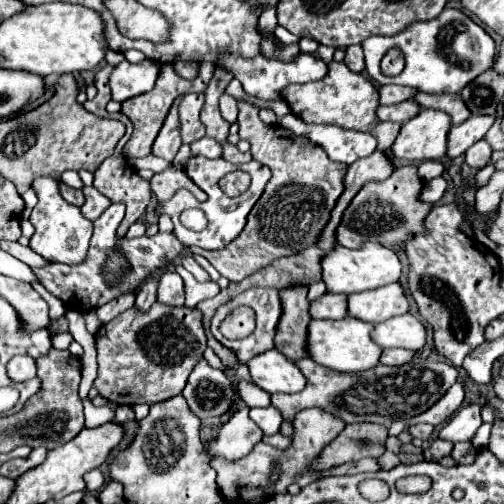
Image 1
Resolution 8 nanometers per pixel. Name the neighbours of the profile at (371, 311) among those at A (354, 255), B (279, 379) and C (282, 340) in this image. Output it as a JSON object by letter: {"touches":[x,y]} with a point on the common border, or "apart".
{"A":{"touches":[372,288]},"B":"apart","C":"apart"}

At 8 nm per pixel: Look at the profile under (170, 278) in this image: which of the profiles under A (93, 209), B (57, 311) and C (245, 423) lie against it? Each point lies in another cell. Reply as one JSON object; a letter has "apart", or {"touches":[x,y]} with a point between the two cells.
{"A":"apart","B":"apart","C":"apart"}

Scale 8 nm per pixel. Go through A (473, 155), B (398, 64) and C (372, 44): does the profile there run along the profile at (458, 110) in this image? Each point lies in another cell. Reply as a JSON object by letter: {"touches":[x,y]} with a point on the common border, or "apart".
{"A":"apart","B":"apart","C":{"touches":[437,93]}}

